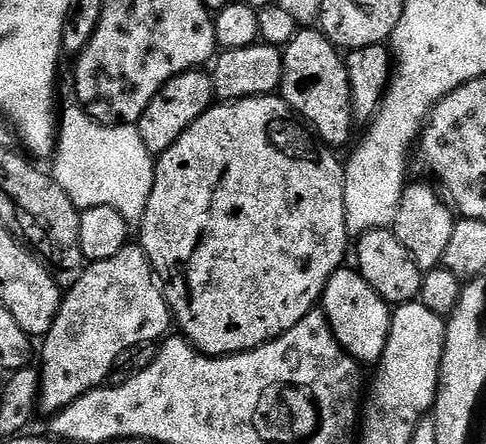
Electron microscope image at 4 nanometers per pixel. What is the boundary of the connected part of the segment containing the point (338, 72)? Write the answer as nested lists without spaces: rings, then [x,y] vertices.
[[[299,29],[293,40],[284,48],[280,97],[290,105],[291,110],[303,123],[312,127],[313,133],[325,145],[331,148],[346,145],[349,147],[350,133],[356,125],[354,105],[350,103],[350,77],[338,47],[326,39],[321,29],[313,29]]]

